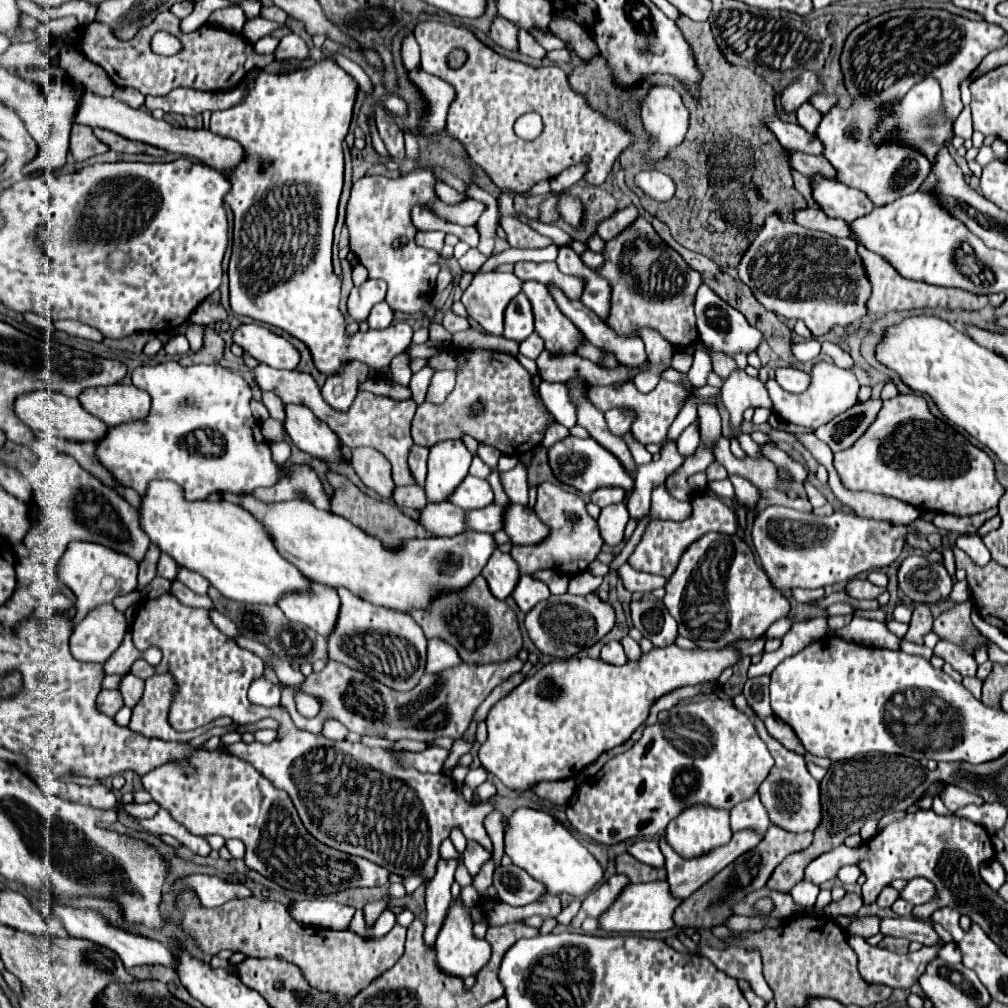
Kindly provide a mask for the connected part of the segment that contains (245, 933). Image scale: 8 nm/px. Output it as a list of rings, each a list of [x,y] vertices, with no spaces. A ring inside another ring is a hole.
[[[192,889],[176,895],[176,909],[180,911],[180,927],[204,953],[216,955],[222,949],[230,949],[248,957],[278,957],[296,963],[312,987],[330,991],[340,1001],[348,1001],[368,987],[370,981],[392,969],[404,955],[406,927],[402,925],[394,925],[392,931],[380,939],[364,941],[352,931],[302,927],[292,921],[282,903],[272,899],[230,899],[220,907],[208,909]]]

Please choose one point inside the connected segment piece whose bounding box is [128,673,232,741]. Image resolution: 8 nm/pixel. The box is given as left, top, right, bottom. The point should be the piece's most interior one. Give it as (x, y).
(150, 717)

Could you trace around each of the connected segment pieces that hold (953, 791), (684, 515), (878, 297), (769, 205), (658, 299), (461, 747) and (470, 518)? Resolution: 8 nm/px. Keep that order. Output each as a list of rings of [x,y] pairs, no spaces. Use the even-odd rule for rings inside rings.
[[[946,785],[940,793],[940,799],[944,801],[944,805],[950,809],[950,811],[958,811],[970,803],[974,805],[982,805],[984,801],[980,797],[976,797],[974,793],[966,793],[966,789],[960,789],[956,785]]]
[[[660,485],[660,487],[656,487],[656,489],[652,491],[652,503],[650,503],[648,515],[638,523],[638,527],[636,527],[636,531],[634,531],[632,535],[642,537],[644,531],[646,531],[646,527],[648,527],[648,523],[650,523],[652,519],[684,521],[684,519],[688,519],[690,515],[692,515],[692,505],[686,503],[686,501],[674,499],[674,497],[666,491],[666,487]]]
[[[858,247],[858,253],[864,261],[866,273],[872,281],[872,297],[868,299],[868,311],[870,313],[880,313],[886,315],[890,311],[912,311],[912,309],[926,309],[926,307],[948,307],[948,309],[964,309],[964,311],[978,311],[984,309],[986,305],[1000,307],[1006,301],[1006,293],[994,293],[994,295],[974,295],[966,293],[962,289],[952,289],[952,287],[934,287],[926,285],[920,281],[910,281],[904,279],[884,257]]]
[[[682,15],[678,25],[686,41],[692,45],[696,63],[704,75],[702,103],[694,103],[670,75],[650,77],[650,81],[668,81],[668,87],[682,93],[684,105],[690,111],[690,129],[684,143],[676,147],[662,163],[648,165],[642,159],[640,151],[644,133],[640,123],[632,125],[632,119],[640,119],[640,97],[644,97],[644,85],[640,85],[634,93],[614,89],[608,81],[610,73],[606,71],[602,57],[594,57],[572,71],[570,87],[582,93],[592,109],[614,123],[622,123],[632,133],[634,143],[624,149],[618,159],[626,173],[626,185],[640,197],[642,207],[650,215],[664,221],[670,227],[672,237],[682,247],[706,255],[720,267],[738,267],[740,257],[744,257],[748,245],[756,239],[756,233],[760,233],[766,217],[774,213],[780,219],[790,221],[792,209],[806,209],[806,199],[792,185],[784,147],[776,141],[776,137],[772,137],[772,133],[768,133],[768,127],[764,125],[764,117],[778,115],[774,87],[768,85],[758,73],[726,63],[714,43],[708,23],[696,23]],[[642,169],[658,169],[668,173],[676,183],[674,199],[658,203],[640,193],[634,185],[634,173]]]
[[[640,215],[634,219],[630,227],[626,227],[622,233],[612,237],[604,243],[606,263],[598,267],[596,271],[606,277],[612,285],[612,307],[608,311],[608,317],[604,323],[614,329],[620,335],[638,335],[640,329],[656,329],[664,339],[674,345],[676,349],[684,351],[690,345],[698,341],[696,321],[694,321],[694,295],[702,283],[700,273],[696,269],[688,267],[688,263],[680,257],[680,253],[674,253],[670,245],[666,245],[660,235],[654,233],[652,225]],[[636,239],[650,241],[652,247],[660,247],[658,253],[652,251],[652,257],[648,257],[646,265],[636,265]]]
[[[454,741],[454,745],[452,745],[452,751],[450,751],[450,757],[448,757],[448,761],[446,761],[446,765],[444,765],[444,769],[450,769],[450,767],[454,767],[456,765],[456,761],[458,761],[458,757],[460,755],[464,755],[464,753],[468,753],[470,751],[470,743],[464,743],[464,741]]]
[[[490,477],[490,485],[492,485],[492,489],[496,491],[496,495],[494,495],[494,505],[488,505],[488,507],[484,507],[484,509],[466,511],[464,523],[468,525],[470,531],[496,533],[498,529],[502,529],[502,513],[504,513],[504,507],[508,505],[508,495],[506,495],[504,489],[500,487],[500,479],[498,479],[498,477]]]

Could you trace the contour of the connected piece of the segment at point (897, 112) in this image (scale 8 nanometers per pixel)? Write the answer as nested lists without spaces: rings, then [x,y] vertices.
[[[928,77],[922,83],[916,83],[906,97],[896,105],[894,109],[894,119],[886,119],[876,131],[874,131],[874,139],[876,143],[880,143],[886,137],[900,137],[902,141],[914,145],[916,149],[920,149],[932,163],[934,157],[938,153],[938,149],[948,141],[952,131],[952,123],[944,119],[942,115],[942,101],[940,101],[940,85],[934,77]]]

